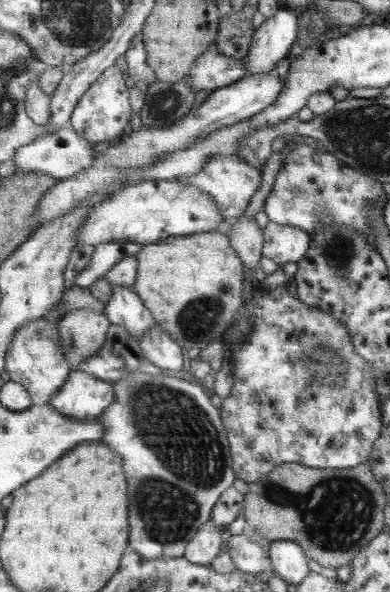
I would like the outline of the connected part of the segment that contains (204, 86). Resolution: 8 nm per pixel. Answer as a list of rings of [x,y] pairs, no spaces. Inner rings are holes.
[[[214,43],[197,60],[192,73],[184,82],[189,83],[189,87],[195,93],[203,92],[208,98],[217,90],[237,84],[246,76],[248,76],[247,59],[237,60],[234,57],[227,57]]]

